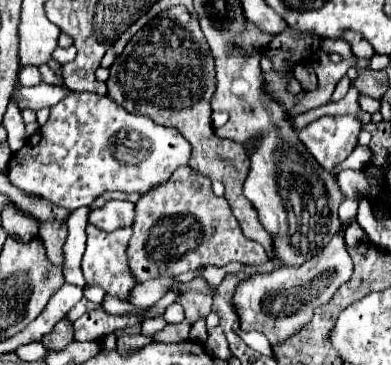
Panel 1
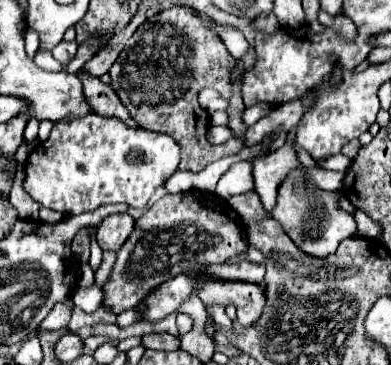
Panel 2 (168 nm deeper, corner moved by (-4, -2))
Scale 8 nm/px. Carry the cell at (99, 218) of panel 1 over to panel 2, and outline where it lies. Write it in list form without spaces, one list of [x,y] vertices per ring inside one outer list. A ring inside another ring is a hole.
[[[112,214],[98,226],[96,240],[102,250],[118,252],[126,238],[130,236],[134,228],[134,218],[130,214]]]

